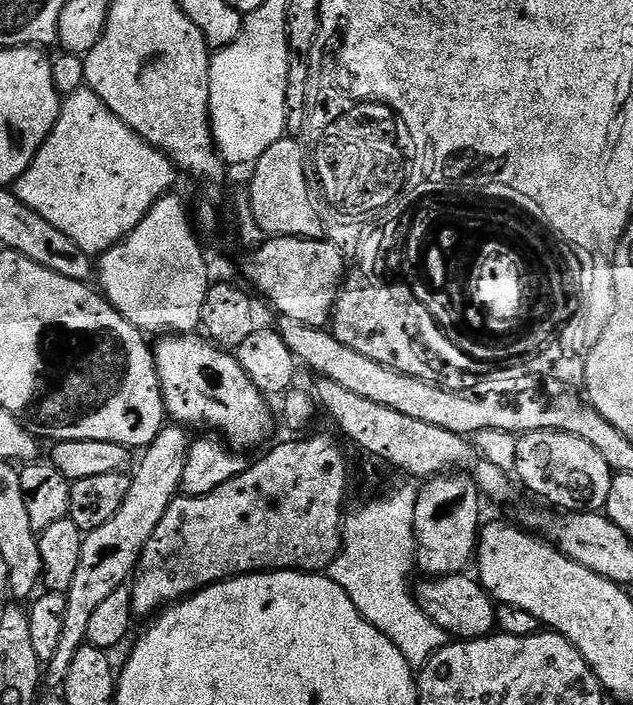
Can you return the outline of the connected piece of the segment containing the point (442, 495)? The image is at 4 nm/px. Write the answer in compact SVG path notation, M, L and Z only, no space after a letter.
M452 470L447 474L434 476L419 485L414 502L414 538L416 539L416 568L424 571L428 578L438 576L458 576L465 571L464 568L473 563L476 554L476 545L480 538L482 519L480 520L480 500L482 493L480 487L471 475L460 470Z

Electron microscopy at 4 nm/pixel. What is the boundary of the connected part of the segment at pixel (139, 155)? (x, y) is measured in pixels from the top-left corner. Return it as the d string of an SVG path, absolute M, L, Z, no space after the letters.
M87 86L67 93L67 95L63 97L56 124L50 130L50 134L46 138L42 149L42 161L43 160L44 188L17 187L15 189L16 197L26 206L30 206L30 210L42 214L42 218L46 218L46 222L50 222L50 226L54 226L54 230L62 230L62 234L66 234L66 238L71 238L74 242L78 242L78 246L82 246L82 250L86 250L89 256L93 258L99 257L100 253L105 252L108 248L113 248L119 240L125 240L134 230L134 226L138 226L138 222L142 222L142 218L146 218L146 214L154 206L154 202L158 202L163 196L169 195L169 193L173 191L172 183L175 182L176 176L178 177L178 169L176 165L169 160L166 153L160 152L154 145L146 143L137 132L130 130L130 126L126 126L126 122L122 122L117 118L115 114L104 105L102 98L98 98L98 94L94 94L94 90Z

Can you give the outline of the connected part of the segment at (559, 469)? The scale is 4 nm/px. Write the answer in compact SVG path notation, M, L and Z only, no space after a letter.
M549 430L547 432L525 432L523 433L523 435L521 435L519 439L517 439L516 441L516 466L515 466L514 472L515 472L515 475L518 477L518 480L519 480L518 475L520 475L521 482L524 483L525 486L528 487L529 490L532 491L534 495L541 496L541 498L544 499L541 501L547 502L549 505L551 505L551 507L557 510L563 510L566 512L604 512L605 509L607 509L608 499L610 498L610 486L612 485L612 478L614 475L613 470L610 466L606 466L606 458L602 458L602 454L600 453L600 451L596 449L594 446L590 446L590 442L586 442L582 438L578 438L577 436L575 436L574 434L570 434L569 432L558 432L555 430Z

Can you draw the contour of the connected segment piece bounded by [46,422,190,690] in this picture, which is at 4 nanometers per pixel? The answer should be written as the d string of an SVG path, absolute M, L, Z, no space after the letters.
M175 422L164 427L158 434L158 438L154 438L154 442L150 442L148 447L143 449L141 456L144 457L141 458L136 472L131 473L130 491L127 492L126 502L122 502L118 514L114 514L114 518L110 518L110 522L98 526L98 530L85 535L82 558L78 558L78 574L74 574L74 582L70 584L66 593L68 601L66 602L66 622L62 626L62 642L58 642L58 650L54 653L54 658L47 661L46 664L46 684L47 687L48 684L52 687L49 689L59 689L64 683L66 674L70 674L70 662L74 662L74 654L78 654L80 647L87 641L86 630L90 627L90 618L94 615L94 610L98 610L98 605L105 598L110 598L110 594L114 594L114 590L125 587L133 579L142 550L146 546L146 542L150 542L150 534L154 534L154 526L158 526L158 522L162 522L162 514L166 514L170 502L175 500L181 491L182 470L186 470L189 443L190 432L187 427Z

